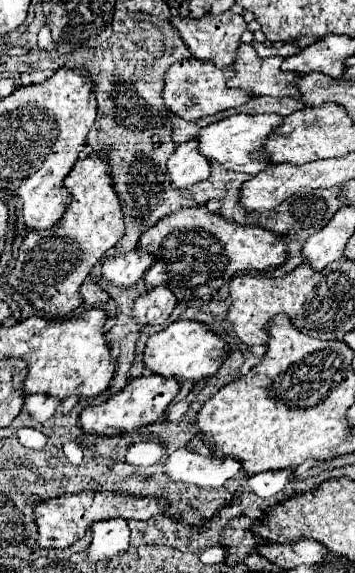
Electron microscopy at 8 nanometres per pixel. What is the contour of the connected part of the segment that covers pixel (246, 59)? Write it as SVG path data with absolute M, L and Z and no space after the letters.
M242 43L236 51L236 61L232 65L234 77L228 79L228 87L248 91L250 95L270 95L270 97L296 97L298 89L292 85L298 77L296 73L284 73L280 69L282 57L262 59L256 55L250 43Z

